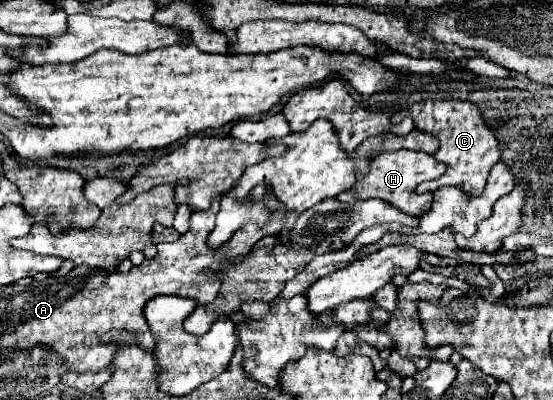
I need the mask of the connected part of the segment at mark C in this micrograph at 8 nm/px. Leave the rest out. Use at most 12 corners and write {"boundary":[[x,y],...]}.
{"boundary":[[425,100],[395,114],[439,140],[447,166],[415,192],[459,186],[479,196],[499,160],[477,106]]}

